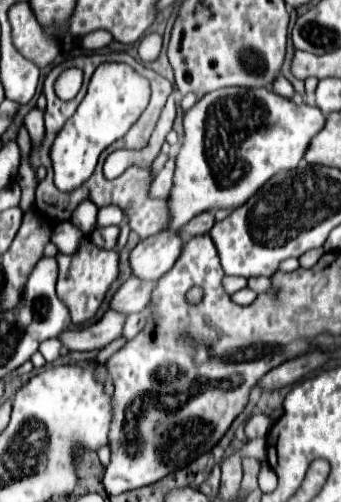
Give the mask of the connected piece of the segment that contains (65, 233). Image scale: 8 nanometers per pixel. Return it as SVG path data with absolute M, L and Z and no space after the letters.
M64 221L64 223L58 223L54 233L52 233L52 243L58 247L60 253L76 253L78 251L78 243L84 239L84 233L74 227L70 221Z

